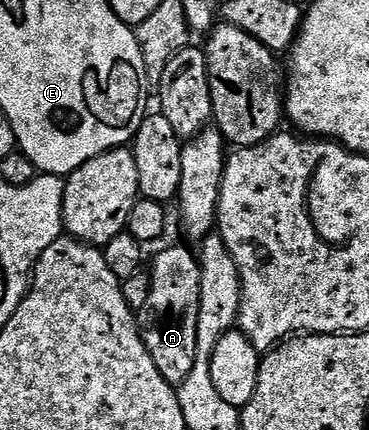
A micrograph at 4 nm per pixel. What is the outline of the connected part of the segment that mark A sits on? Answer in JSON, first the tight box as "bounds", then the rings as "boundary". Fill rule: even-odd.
{"bounds":[137,248,200,386],"boundary":[[[166,248],[148,268],[150,293],[148,302],[137,313],[142,341],[156,362],[156,370],[169,384],[181,386],[196,366],[196,322],[200,318],[200,274],[197,255],[186,248]]]}

